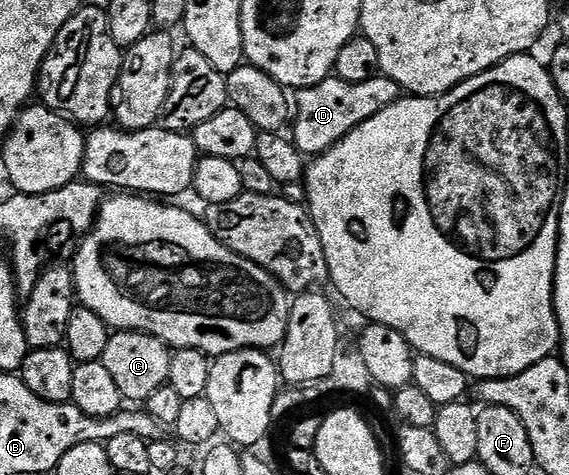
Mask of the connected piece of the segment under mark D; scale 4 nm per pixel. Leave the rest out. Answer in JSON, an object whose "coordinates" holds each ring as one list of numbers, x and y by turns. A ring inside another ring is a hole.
{"coordinates":[[380,74,369,78,369,82,345,82,328,78,320,84,298,89,296,96,299,97,293,100,293,143,304,157,314,158,328,152,338,140,343,140,354,128,361,126,361,122,373,118,373,114,385,110,385,106,400,99,401,89,397,82]]}

